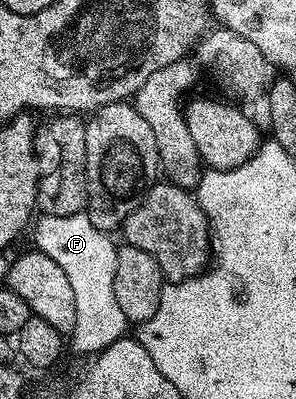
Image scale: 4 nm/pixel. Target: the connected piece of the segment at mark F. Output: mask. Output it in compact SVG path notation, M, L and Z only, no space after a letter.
M85 212L75 216L46 214L38 217L36 222L37 231L33 234L37 241L36 249L63 268L75 292L75 328L71 331L73 346L81 354L96 356L127 334L127 323L114 291L118 243L113 243L106 231L95 228Z

